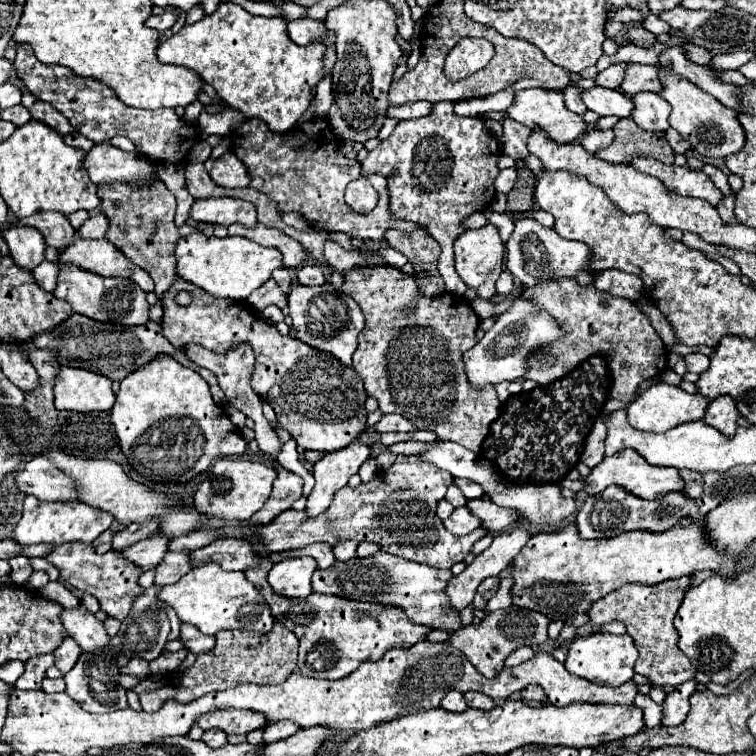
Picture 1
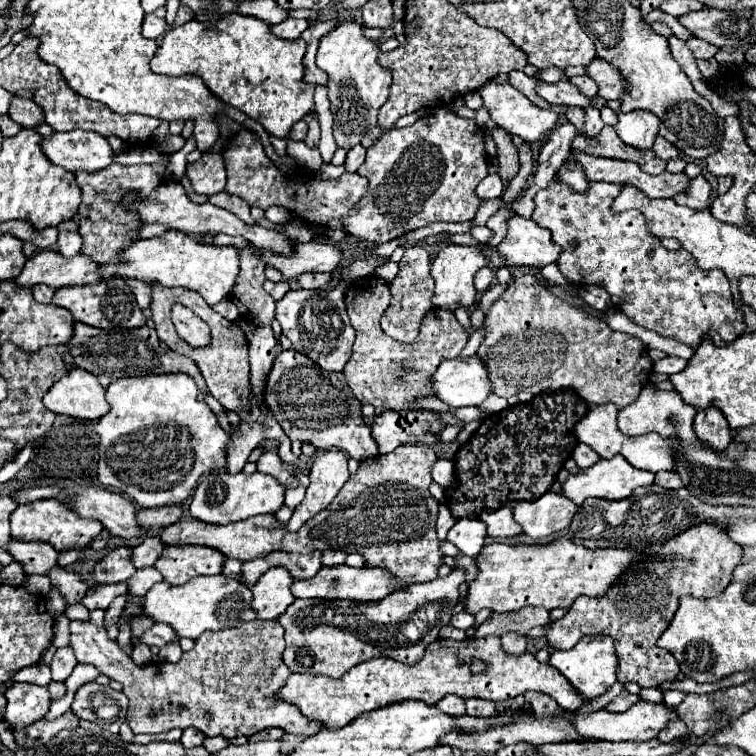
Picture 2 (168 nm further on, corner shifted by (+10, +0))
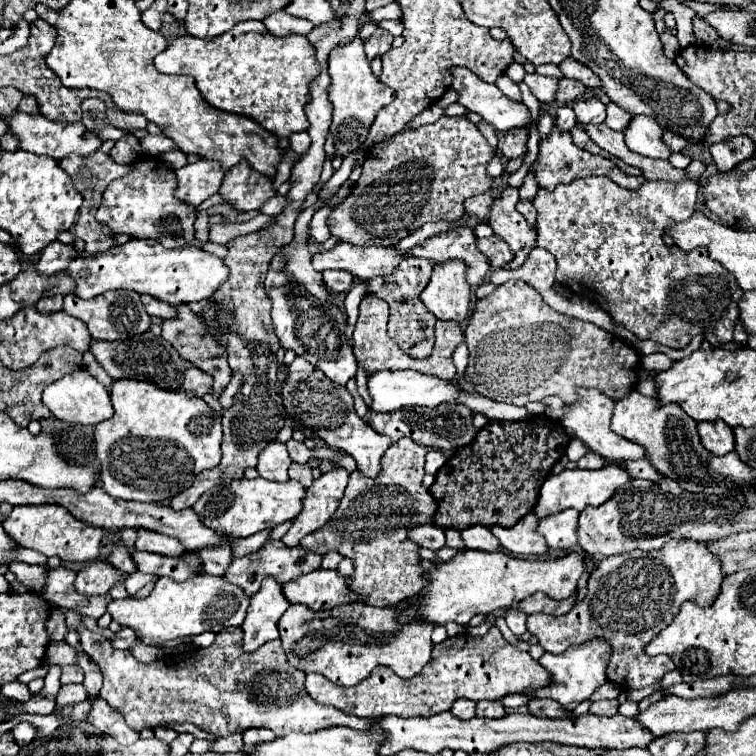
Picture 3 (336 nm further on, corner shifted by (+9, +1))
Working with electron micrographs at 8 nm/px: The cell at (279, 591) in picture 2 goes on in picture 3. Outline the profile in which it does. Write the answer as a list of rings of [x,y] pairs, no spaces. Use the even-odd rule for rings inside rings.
[[[268,576],[260,590],[252,596],[246,620],[242,624],[246,652],[254,652],[264,642],[278,638],[278,620],[288,610],[288,606],[290,602],[284,598],[282,584]]]

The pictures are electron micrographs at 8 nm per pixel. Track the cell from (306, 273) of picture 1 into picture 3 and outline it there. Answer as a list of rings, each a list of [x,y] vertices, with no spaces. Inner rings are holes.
[[[326,270],[326,272],[322,272],[322,278],[324,278],[324,286],[332,292],[344,292],[354,282],[354,276],[344,270],[342,272],[340,270]]]

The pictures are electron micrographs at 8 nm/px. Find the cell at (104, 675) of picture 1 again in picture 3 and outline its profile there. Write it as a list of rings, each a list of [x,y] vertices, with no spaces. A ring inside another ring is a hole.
[[[100,696],[90,698],[90,712],[86,716],[86,722],[94,724],[98,730],[102,730],[104,734],[110,734],[112,738],[116,738],[122,744],[134,744],[138,740],[138,732],[130,730],[130,726],[126,726],[124,716],[110,708],[106,700],[102,700]]]

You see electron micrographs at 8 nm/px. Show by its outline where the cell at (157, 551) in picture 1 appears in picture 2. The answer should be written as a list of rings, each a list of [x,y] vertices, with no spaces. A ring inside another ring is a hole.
[[[117,547],[111,549],[93,569],[93,583],[97,585],[111,585],[127,581],[129,575],[135,573],[133,563],[129,561],[131,549],[129,547]]]

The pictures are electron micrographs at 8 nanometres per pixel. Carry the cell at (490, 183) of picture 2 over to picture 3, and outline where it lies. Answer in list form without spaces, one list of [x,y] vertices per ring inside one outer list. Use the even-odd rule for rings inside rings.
[[[492,190],[468,198],[468,200],[464,202],[466,214],[478,216],[478,218],[484,218],[484,220],[486,220],[486,216],[490,216],[490,208],[492,208],[492,204],[494,204],[494,198],[496,198],[496,196],[494,196]]]

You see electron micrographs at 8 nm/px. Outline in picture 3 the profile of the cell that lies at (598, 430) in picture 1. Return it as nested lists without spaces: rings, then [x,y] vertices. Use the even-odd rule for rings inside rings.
[[[588,452],[584,458],[580,458],[580,460],[578,460],[578,468],[598,470],[598,468],[602,468],[602,466],[606,466],[606,460],[604,460],[602,456],[594,454],[594,452]]]

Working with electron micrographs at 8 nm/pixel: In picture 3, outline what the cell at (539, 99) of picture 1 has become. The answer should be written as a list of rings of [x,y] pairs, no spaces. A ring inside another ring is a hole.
[[[454,66],[452,76],[452,88],[460,94],[458,102],[470,112],[478,112],[498,132],[528,128],[532,124],[532,116],[526,104],[506,98],[494,84],[482,82],[482,78],[458,66]]]

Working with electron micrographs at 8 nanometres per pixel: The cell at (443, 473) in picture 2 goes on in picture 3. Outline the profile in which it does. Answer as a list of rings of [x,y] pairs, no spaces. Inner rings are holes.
[[[430,450],[426,454],[426,474],[436,474],[446,464],[446,456],[438,450]]]

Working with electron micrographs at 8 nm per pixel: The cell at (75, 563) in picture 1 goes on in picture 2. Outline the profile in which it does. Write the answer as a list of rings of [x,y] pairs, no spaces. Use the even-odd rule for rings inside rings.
[[[13,539],[5,551],[23,567],[27,575],[47,575],[49,569],[57,565],[57,551],[47,543],[21,543]]]

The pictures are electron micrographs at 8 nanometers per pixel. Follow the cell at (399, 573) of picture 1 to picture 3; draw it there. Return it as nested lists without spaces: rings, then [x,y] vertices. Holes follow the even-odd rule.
[[[318,568],[302,578],[294,578],[290,582],[284,582],[282,590],[284,590],[284,596],[290,600],[290,604],[306,604],[312,610],[330,610],[330,608],[336,608],[342,604],[364,600],[358,592],[354,592],[350,588],[350,582],[346,576],[340,576],[338,570],[324,570],[324,568]]]

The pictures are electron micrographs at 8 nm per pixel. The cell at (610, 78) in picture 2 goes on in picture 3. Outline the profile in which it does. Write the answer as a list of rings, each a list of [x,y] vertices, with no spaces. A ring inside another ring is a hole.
[[[568,58],[566,62],[562,62],[562,64],[560,64],[560,70],[562,70],[562,74],[564,74],[566,78],[580,80],[584,86],[588,86],[588,88],[592,88],[592,90],[602,86],[600,78],[598,78],[588,66],[584,66],[582,62],[576,62],[574,58]]]

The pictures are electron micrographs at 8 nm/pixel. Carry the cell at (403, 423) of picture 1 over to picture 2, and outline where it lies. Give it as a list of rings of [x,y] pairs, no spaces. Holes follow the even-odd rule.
[[[385,411],[373,421],[373,439],[379,445],[379,455],[395,451],[405,443],[433,445],[445,425],[433,411]]]

